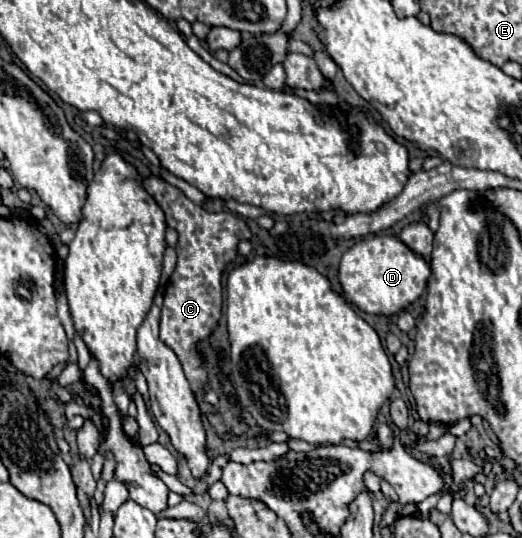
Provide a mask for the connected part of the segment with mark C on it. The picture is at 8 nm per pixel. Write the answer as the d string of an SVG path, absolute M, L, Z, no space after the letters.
M157 175L145 177L143 189L163 209L167 227L173 227L179 233L179 241L175 247L177 265L165 287L159 337L165 345L169 345L175 351L175 355L183 363L191 389L201 391L207 383L207 371L195 347L199 341L205 341L217 327L223 303L223 287L221 287L223 271L237 257L239 233L241 239L251 239L251 231L239 215L231 211L209 213L203 207L189 201L177 187L169 185Z

